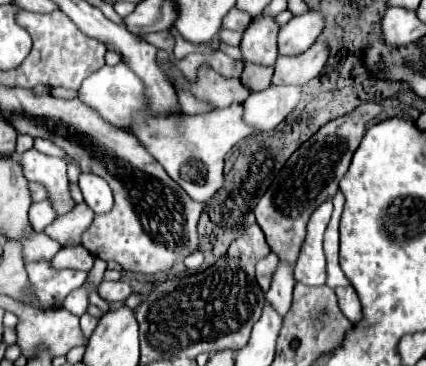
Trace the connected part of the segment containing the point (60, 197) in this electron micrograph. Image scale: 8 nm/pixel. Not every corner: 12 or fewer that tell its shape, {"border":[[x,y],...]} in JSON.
{"border":[[31,147],[21,155],[29,181],[49,189],[57,215],[73,209],[63,159]]}

